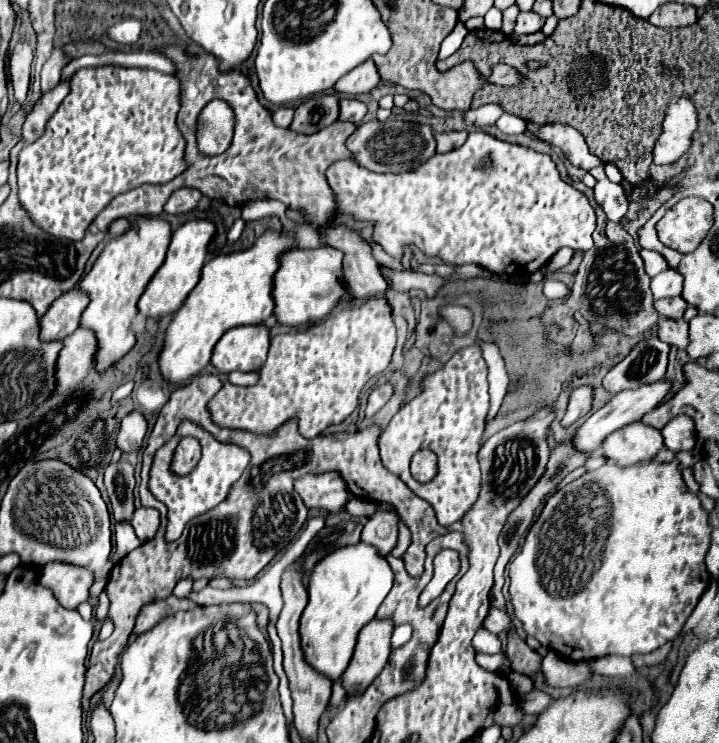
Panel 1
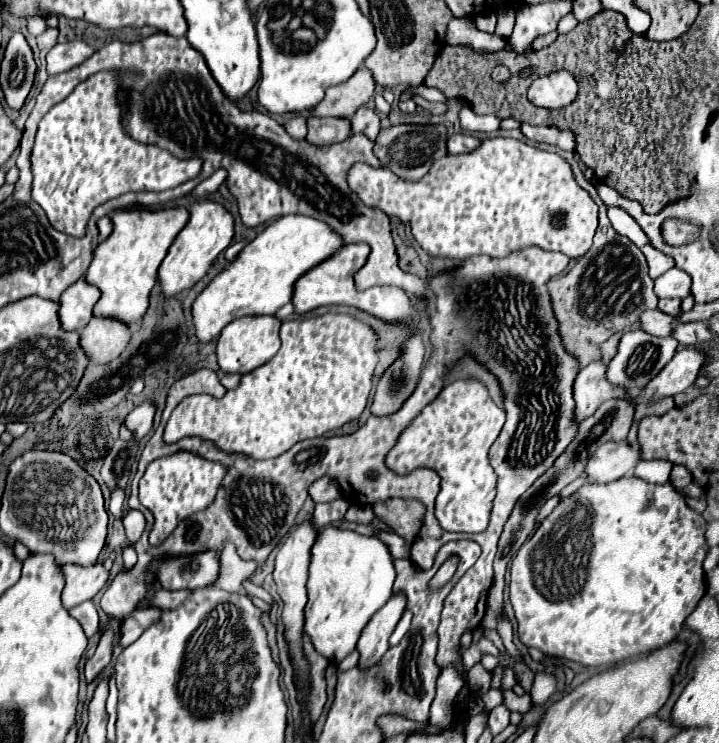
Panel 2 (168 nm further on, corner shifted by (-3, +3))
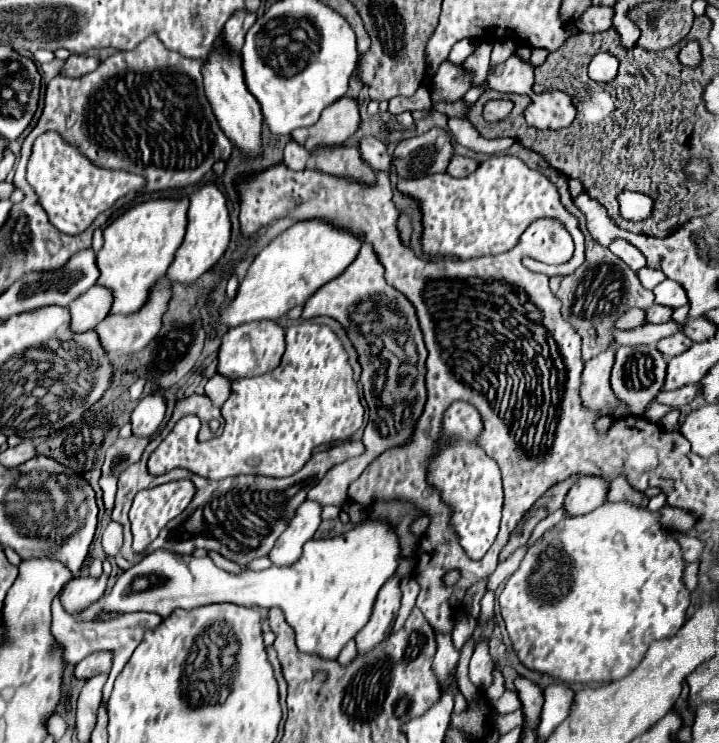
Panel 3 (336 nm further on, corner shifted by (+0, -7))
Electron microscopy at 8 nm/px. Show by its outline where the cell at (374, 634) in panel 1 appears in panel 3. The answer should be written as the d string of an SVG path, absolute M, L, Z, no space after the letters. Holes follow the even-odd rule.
M393 575L385 587L381 587L369 623L357 633L355 641L357 641L357 649L359 653L367 653L373 647L377 647L377 643L381 643L383 639L387 639L393 631L393 621L397 617L399 605L401 605L401 587L399 587L399 575Z

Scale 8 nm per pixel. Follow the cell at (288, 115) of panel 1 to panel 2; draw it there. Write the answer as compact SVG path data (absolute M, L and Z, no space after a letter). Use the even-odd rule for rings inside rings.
M296 115L284 123L284 129L288 135L292 135L296 139L304 139L304 133L306 133L304 125L306 125L306 119L302 115Z

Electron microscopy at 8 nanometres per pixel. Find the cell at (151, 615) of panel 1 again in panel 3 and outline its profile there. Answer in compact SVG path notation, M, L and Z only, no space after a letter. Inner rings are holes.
M101 651L101 653L87 655L83 661L79 661L75 665L73 673L77 679L89 679L89 677L99 675L99 673L109 673L109 653Z

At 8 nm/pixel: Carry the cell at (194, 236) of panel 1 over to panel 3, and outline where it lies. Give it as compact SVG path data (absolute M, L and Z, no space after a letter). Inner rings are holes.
M209 179L207 183L203 183L191 193L187 233L185 233L181 247L175 253L171 267L167 269L167 277L171 281L193 283L195 279L201 277L201 273L209 271L221 259L221 255L225 253L229 245L229 239L231 239L231 221L229 221L229 211L227 211L227 199L219 191L217 181Z

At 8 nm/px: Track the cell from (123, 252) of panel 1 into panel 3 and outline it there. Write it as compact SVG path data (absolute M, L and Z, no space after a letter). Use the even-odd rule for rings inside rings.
M149 199L139 205L133 205L127 209L123 215L119 215L111 225L103 229L103 247L97 253L97 267L101 271L101 279L97 281L103 287L109 287L113 291L113 307L111 313L133 313L137 307L145 303L149 297L149 287L161 279L161 275L167 273L167 267L171 265L177 247L183 243L185 227L187 227L187 209L189 209L189 199Z

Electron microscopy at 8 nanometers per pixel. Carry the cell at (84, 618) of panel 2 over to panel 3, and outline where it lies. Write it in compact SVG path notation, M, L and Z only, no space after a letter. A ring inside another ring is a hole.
M59 595L53 599L51 603L51 613L53 613L53 621L51 621L51 635L55 639L55 643L63 649L63 663L65 665L75 665L79 663L85 655L97 653L97 651L111 651L113 653L113 667L109 673L109 679L103 688L102 703L107 703L113 690L115 679L121 673L121 669L125 667L125 663L129 661L133 649L141 643L143 633L147 629L157 629L161 623L159 615L149 615L149 613L137 613L137 615L121 615L115 619L105 619L105 621L93 621L93 623L81 623L75 615L69 615L59 601Z

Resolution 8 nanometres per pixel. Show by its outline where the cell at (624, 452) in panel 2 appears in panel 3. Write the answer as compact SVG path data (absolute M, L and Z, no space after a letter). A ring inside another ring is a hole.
M581 477L575 481L575 485L569 489L565 497L565 513L567 515L587 515L599 505L605 503L609 483L605 479L597 477Z

